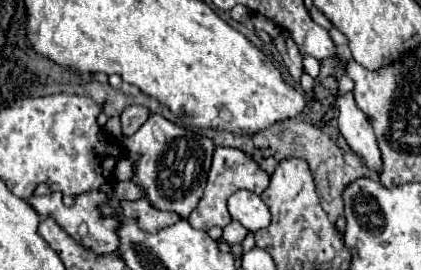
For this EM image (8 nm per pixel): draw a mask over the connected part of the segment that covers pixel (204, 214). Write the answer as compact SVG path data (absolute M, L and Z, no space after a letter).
M217 147L213 153L213 165L209 171L205 195L199 201L199 205L193 209L193 213L189 215L191 227L203 229L203 231L209 231L215 225L225 227L227 223L231 223L231 215L227 211L227 197L239 189L257 191L257 195L261 195L267 185L269 185L269 175L265 171L261 171L259 165L251 157L247 157L243 151L233 149L233 147Z

